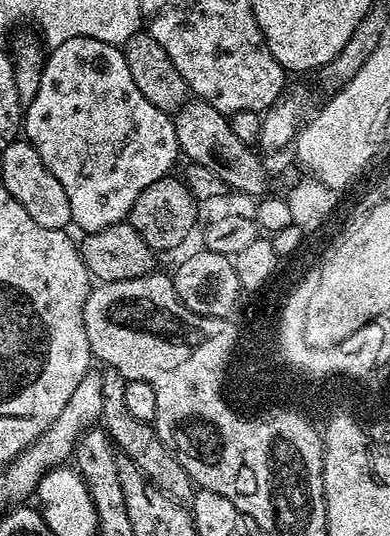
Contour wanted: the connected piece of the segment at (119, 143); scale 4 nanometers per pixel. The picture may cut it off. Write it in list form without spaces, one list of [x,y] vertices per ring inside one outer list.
[[[88,37],[65,39],[61,47],[46,54],[41,87],[37,87],[37,95],[25,105],[23,133],[37,155],[41,155],[41,163],[45,163],[61,187],[65,187],[72,222],[79,224],[84,234],[127,221],[133,203],[137,203],[137,195],[141,195],[149,183],[168,176],[174,170],[171,168],[175,160],[181,157],[174,120],[141,95],[137,83],[133,83],[122,48]]]

